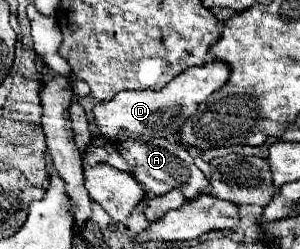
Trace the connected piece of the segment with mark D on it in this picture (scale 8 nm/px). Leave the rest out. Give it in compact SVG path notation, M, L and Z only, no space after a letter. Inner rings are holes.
M213 60L203 66L187 68L179 76L175 76L163 90L123 90L113 100L97 104L93 108L95 124L99 126L99 134L109 138L111 142L117 142L119 130L127 130L129 136L143 134L149 138L175 138L175 134L181 130L183 122L191 116L189 106L199 106L205 102L215 90L219 90L227 76L231 74L231 68L223 60Z

